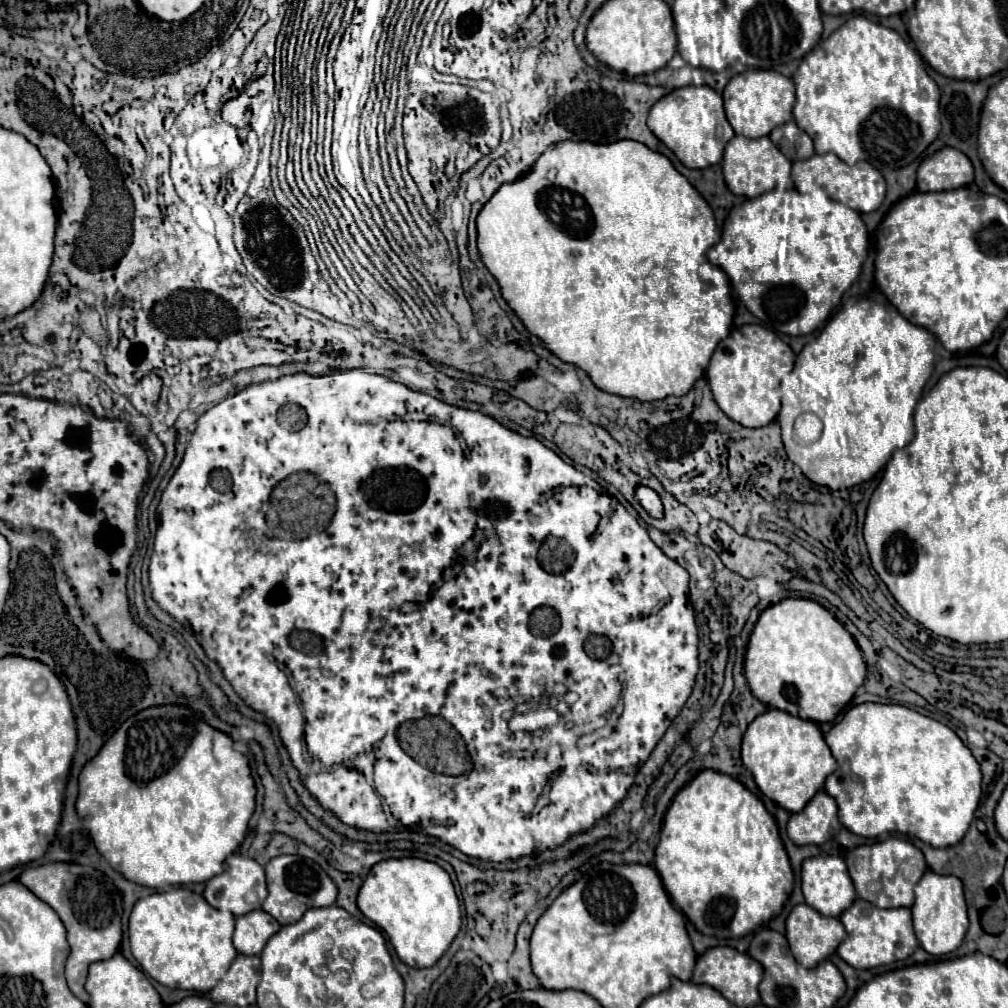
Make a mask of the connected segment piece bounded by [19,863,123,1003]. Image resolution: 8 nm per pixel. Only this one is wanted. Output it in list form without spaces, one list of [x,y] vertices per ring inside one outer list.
[[[47,863],[41,867],[29,867],[23,871],[19,881],[31,889],[41,901],[53,907],[53,911],[61,917],[67,929],[67,941],[71,945],[71,953],[65,965],[65,977],[69,989],[83,1003],[89,1001],[85,991],[87,969],[95,961],[105,961],[113,957],[121,943],[121,895],[113,887],[113,883],[99,871],[75,863]]]

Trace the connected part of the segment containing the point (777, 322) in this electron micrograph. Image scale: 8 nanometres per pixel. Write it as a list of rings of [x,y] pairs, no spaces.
[[[815,187],[813,193],[809,195],[801,195],[799,191],[795,189],[777,189],[777,191],[769,191],[761,197],[755,197],[755,199],[749,199],[745,201],[743,205],[747,205],[747,213],[739,213],[739,205],[733,207],[725,219],[725,225],[723,225],[723,237],[721,241],[709,249],[707,257],[709,261],[719,267],[721,271],[727,273],[729,281],[731,281],[731,287],[733,291],[737,291],[737,297],[743,301],[743,305],[765,325],[769,327],[771,331],[777,331],[777,333],[785,333],[785,335],[807,335],[807,333],[813,333],[815,329],[819,329],[823,325],[823,321],[829,319],[831,311],[841,303],[841,297],[843,293],[851,287],[851,283],[859,277],[859,271],[861,271],[861,265],[863,261],[867,259],[867,227],[861,219],[859,213],[855,213],[853,209],[849,209],[847,205],[843,203],[837,203],[837,201],[831,201],[827,197],[827,193],[821,189],[821,187]]]

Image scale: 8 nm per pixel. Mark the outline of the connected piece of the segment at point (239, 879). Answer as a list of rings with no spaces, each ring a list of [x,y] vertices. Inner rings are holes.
[[[233,853],[225,861],[225,871],[207,881],[203,897],[211,907],[215,907],[219,911],[229,911],[235,917],[241,917],[241,915],[247,915],[247,913],[251,913],[255,909],[261,909],[261,905],[263,905],[263,901],[267,897],[265,889],[267,889],[267,885],[265,885],[263,867],[257,861],[253,861],[253,859],[245,857],[245,855]]]

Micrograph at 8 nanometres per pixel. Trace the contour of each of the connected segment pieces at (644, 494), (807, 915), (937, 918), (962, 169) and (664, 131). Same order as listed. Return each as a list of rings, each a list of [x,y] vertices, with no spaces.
[[[637,487],[637,493],[635,493],[635,495],[637,495],[641,507],[643,507],[651,517],[655,517],[655,519],[661,519],[661,517],[663,517],[663,503],[661,503],[659,495],[657,495],[653,489],[649,489],[649,487]]]
[[[805,903],[793,907],[791,915],[787,917],[787,941],[789,941],[789,947],[795,955],[795,959],[803,967],[813,969],[815,965],[819,965],[819,961],[829,959],[837,951],[843,937],[845,937],[845,927],[839,919],[825,917],[825,915],[821,915],[819,911],[815,911],[813,907],[809,907]]]
[[[927,871],[921,881],[915,885],[915,905],[911,907],[913,913],[913,927],[919,939],[919,945],[931,955],[945,955],[955,951],[967,933],[969,919],[967,919],[967,905],[963,897],[961,881],[953,875],[937,875]]]
[[[943,147],[927,157],[917,169],[917,191],[947,191],[973,183],[971,161],[953,147]]]
[[[689,85],[669,91],[651,107],[647,125],[655,133],[655,137],[667,149],[671,149],[687,169],[707,169],[711,165],[717,165],[723,159],[723,149],[727,141],[735,137],[731,125],[725,119],[721,95],[707,85]]]

